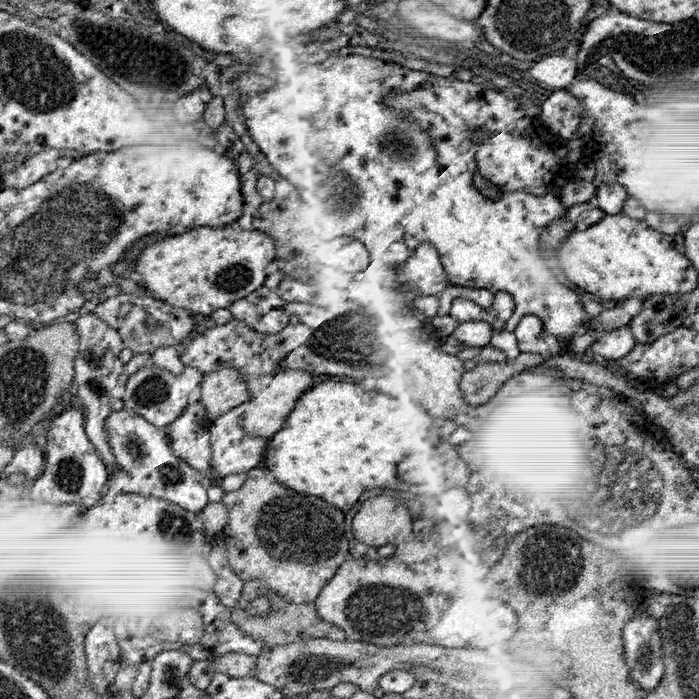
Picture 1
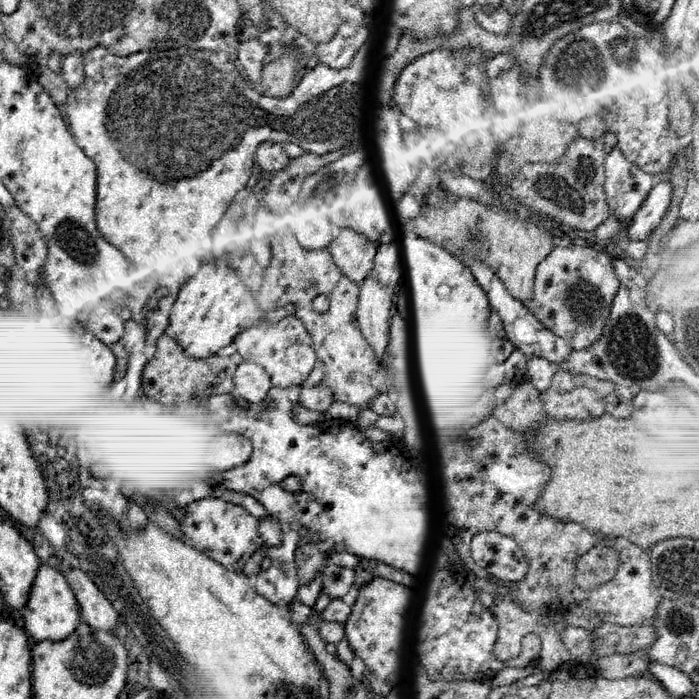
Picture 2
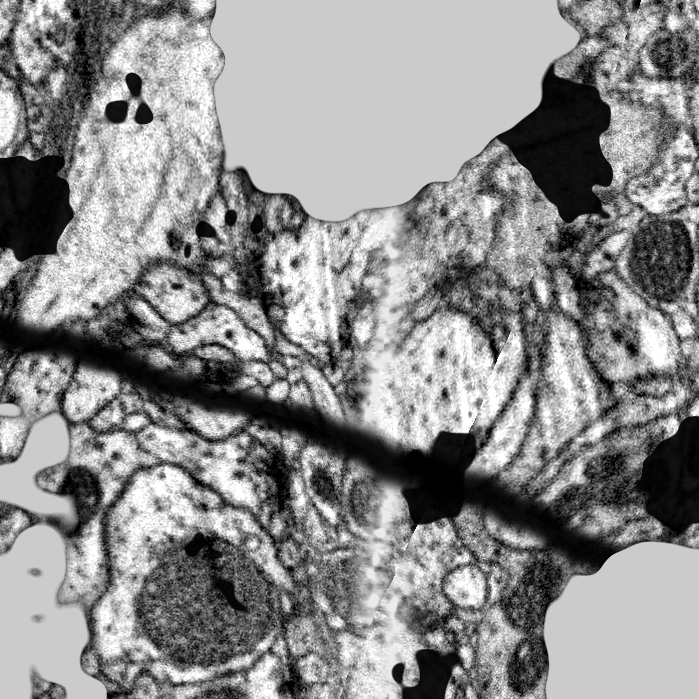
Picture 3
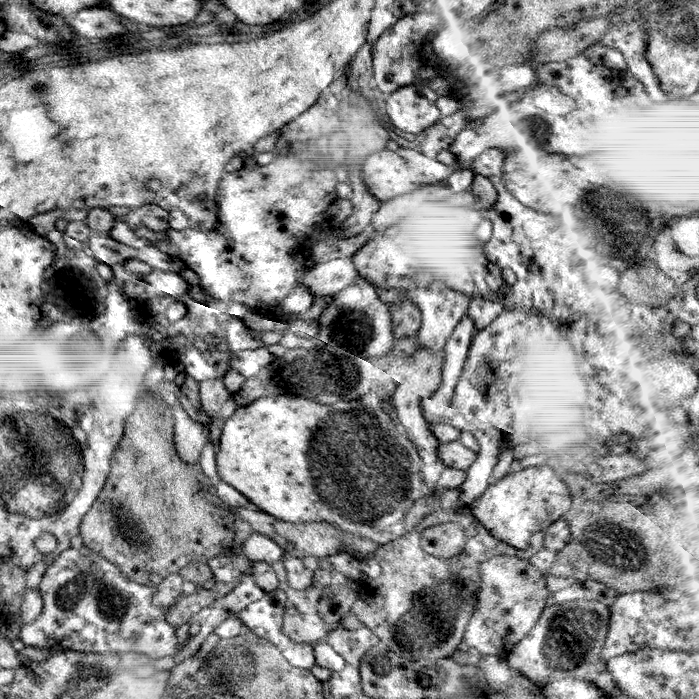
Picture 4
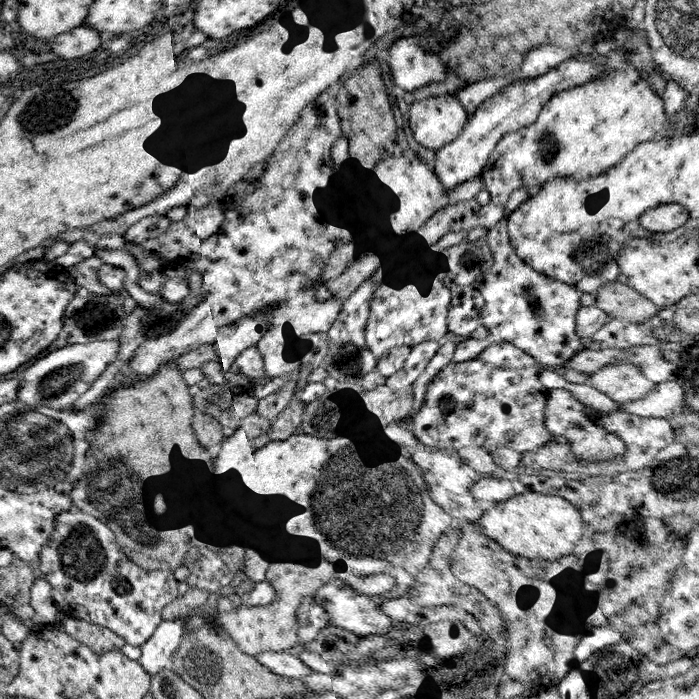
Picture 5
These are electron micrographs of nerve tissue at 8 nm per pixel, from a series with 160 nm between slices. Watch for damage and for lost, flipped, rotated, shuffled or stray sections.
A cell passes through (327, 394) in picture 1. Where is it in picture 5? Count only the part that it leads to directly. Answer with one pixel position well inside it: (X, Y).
(348, 499)

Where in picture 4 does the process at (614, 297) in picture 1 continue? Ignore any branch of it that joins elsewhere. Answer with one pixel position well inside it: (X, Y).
(0, 271)

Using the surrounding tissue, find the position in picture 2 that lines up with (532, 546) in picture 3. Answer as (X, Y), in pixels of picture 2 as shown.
(435, 63)

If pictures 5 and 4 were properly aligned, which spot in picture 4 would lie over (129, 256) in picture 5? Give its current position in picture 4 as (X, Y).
(126, 241)

